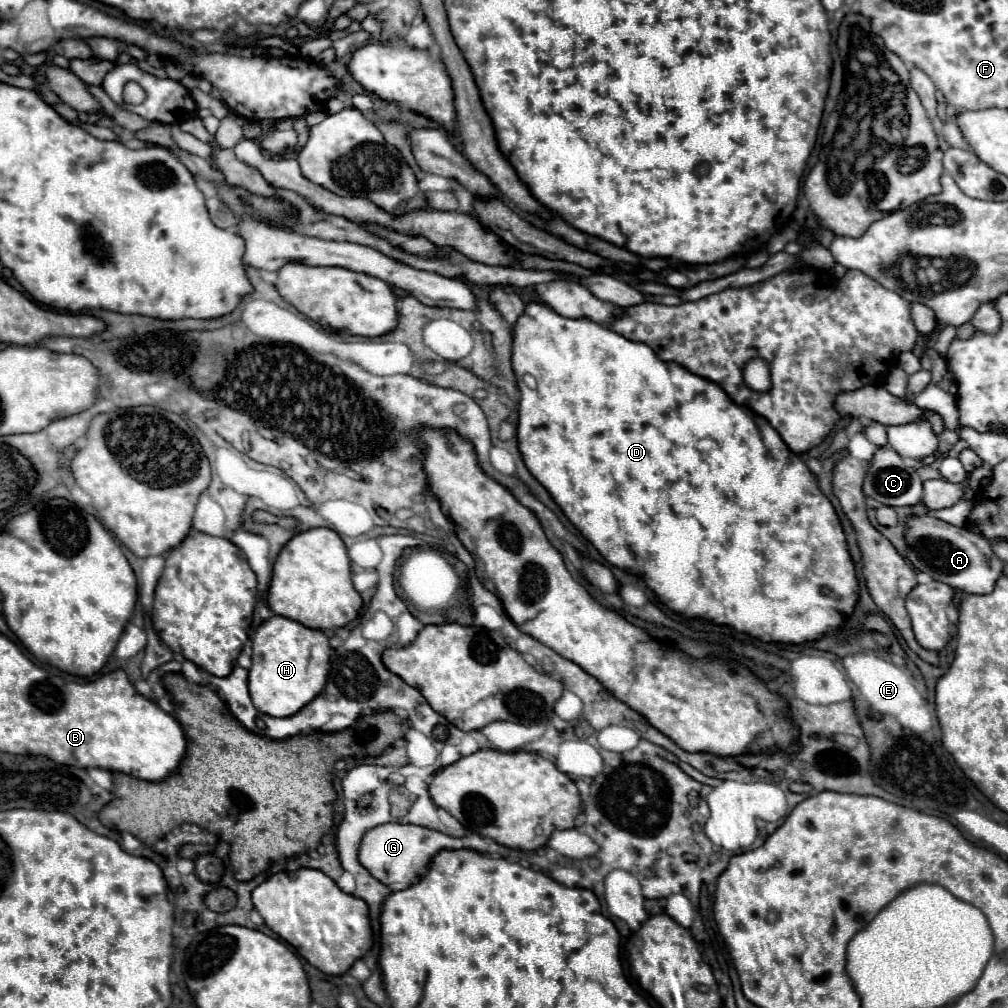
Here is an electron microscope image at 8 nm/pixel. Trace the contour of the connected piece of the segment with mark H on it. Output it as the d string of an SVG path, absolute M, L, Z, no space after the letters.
M271 616L253 634L253 666L249 670L249 694L253 706L269 716L291 716L309 704L323 688L329 672L329 638L321 630L307 628L283 616Z

